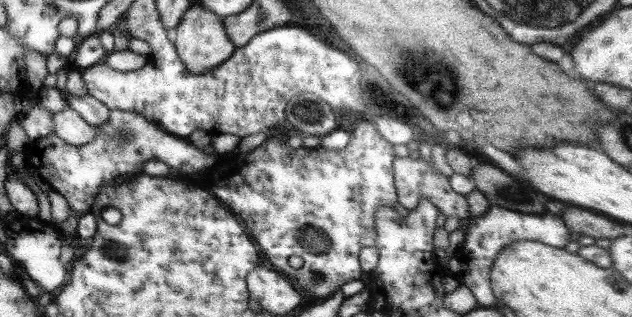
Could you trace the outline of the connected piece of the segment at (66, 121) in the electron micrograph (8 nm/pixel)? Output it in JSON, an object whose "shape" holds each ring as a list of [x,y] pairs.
{"shape":[[[66,106],[53,114],[53,133],[68,145],[80,146],[90,142],[97,132],[76,112]]]}

